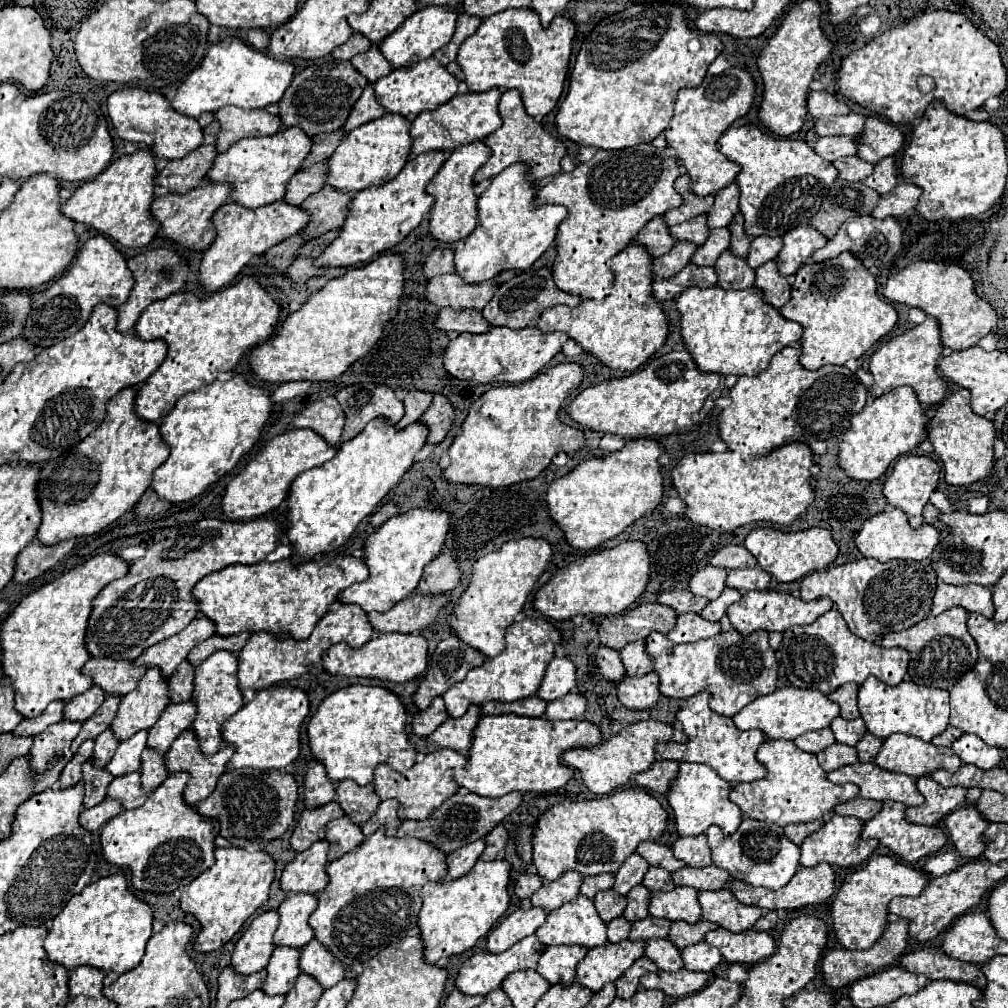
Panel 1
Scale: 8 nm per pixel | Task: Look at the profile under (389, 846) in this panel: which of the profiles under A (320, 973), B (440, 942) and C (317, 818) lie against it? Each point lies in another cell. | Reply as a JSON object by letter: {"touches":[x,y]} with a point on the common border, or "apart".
{"A":{"touches":[330,953]},"B":{"touches":[421,901]},"C":"apart"}

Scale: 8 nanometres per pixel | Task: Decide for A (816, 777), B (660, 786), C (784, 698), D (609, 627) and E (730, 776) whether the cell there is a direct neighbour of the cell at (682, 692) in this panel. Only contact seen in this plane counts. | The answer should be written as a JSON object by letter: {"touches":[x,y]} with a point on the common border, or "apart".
{"A":"apart","B":"apart","C":{"touches":[753,700]},"D":{"touches":[653,632]},"E":{"touches":[708,703]}}

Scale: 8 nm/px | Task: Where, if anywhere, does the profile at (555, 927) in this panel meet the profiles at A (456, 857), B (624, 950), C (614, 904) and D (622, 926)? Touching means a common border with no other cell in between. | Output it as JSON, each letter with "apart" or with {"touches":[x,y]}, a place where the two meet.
{"A":"apart","B":{"touches":[598,945]},"C":{"touches":[598,913]},"D":{"touches":[606,932]}}

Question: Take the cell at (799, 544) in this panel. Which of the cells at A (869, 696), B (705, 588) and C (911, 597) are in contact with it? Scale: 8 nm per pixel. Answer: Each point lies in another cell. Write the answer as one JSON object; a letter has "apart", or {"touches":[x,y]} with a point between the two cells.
{"A":"apart","B":"apart","C":{"touches":[813,572]}}

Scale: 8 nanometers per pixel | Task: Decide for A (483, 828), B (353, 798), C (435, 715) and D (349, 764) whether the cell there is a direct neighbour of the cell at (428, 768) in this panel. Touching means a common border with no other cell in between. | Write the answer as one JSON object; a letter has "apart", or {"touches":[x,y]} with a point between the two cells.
{"A":{"touches":[431,812]},"B":{"touches":[375,792]},"C":"apart","D":{"touches":[390,768]}}

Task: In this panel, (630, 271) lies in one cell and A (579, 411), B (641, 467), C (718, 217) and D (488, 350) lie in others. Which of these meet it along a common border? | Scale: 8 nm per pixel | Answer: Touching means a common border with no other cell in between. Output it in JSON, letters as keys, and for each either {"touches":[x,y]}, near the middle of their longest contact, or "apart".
{"A":{"touches":[640,367]},"B":"apart","C":"apart","D":{"touches":[551,332]}}

